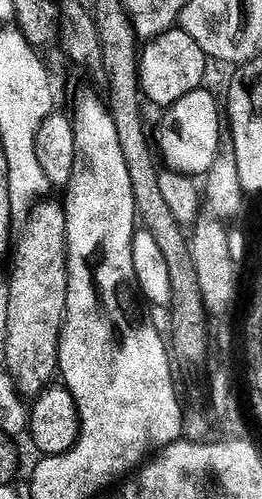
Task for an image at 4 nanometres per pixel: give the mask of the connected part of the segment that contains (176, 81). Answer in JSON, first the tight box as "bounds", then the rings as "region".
{"bounds":[139,26,209,108],"region":[[[175,26],[152,39],[146,46],[140,55],[139,67],[140,91],[146,99],[169,108],[204,83],[202,80],[209,64],[207,55],[186,30]]]}

